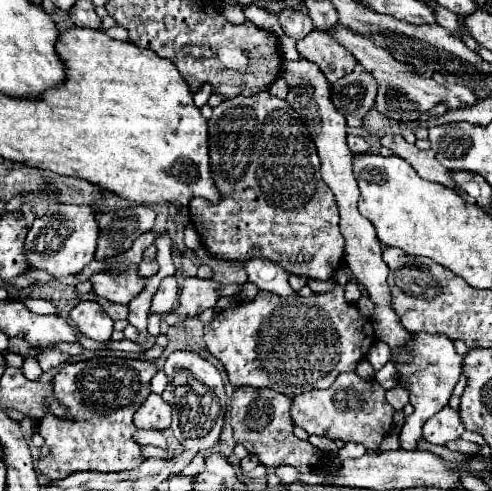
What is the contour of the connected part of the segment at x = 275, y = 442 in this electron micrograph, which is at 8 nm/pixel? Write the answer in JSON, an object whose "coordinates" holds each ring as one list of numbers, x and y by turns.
{"coordinates":[[239,387,233,393,231,401,231,425,233,437,249,453,257,455,259,461,267,467,277,467,281,463,293,465,299,473,315,471,323,459,323,453,313,447,309,441,301,441,293,435,293,421,289,417,291,399,273,391,257,387]]}

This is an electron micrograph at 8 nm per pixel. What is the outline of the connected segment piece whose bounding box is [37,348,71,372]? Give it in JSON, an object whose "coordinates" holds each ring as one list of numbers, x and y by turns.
{"coordinates":[[55,348,47,350,37,355,37,360,43,372,57,367,70,359,71,355,65,352,56,351]]}

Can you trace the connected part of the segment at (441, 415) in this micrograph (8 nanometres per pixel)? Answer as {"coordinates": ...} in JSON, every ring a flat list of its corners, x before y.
{"coordinates":[[449,405,443,407,431,419,427,419,425,427,423,427,425,439,429,443,435,443,435,445,445,445,447,441,459,439,463,431,465,431,465,427,463,427,463,423,459,419,459,413,455,409,451,409]]}

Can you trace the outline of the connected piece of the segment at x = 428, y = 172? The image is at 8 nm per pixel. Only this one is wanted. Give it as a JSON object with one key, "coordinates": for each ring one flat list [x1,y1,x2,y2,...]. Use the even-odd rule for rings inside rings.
{"coordinates":[[385,131,383,137,381,137,381,145,387,147,387,149,391,149,393,155,405,159,423,179,427,179,427,181,437,181,437,183,441,183,441,185,445,185,445,187,455,189,455,183,453,183,453,179,449,177,449,169,445,169,445,167,435,159,435,155,433,155,431,149,429,149,429,151,417,149,415,145,407,143,407,141,401,137,401,133,397,133,397,131]]}

